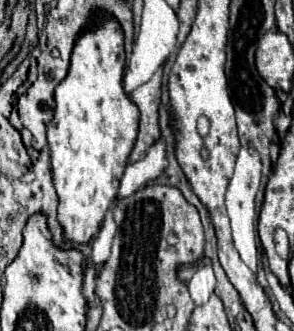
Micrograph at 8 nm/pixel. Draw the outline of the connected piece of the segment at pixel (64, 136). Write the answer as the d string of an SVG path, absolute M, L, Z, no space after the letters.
M100 17L98 25L82 33L74 45L70 71L66 79L56 87L56 107L54 119L48 125L48 145L50 145L50 169L58 195L58 223L68 241L88 245L98 233L108 209L112 207L122 173L126 169L128 157L134 149L140 113L138 107L124 93L124 37L118 21L114 17Z

